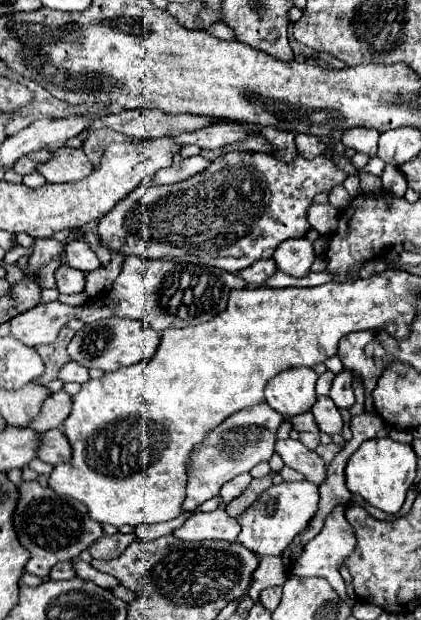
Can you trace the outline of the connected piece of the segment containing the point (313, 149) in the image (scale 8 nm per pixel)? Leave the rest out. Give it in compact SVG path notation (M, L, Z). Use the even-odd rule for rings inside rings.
M299 133L295 137L295 145L297 145L299 155L305 157L305 159L313 159L315 155L325 153L325 149L327 149L327 145L319 137L309 135L309 133Z

